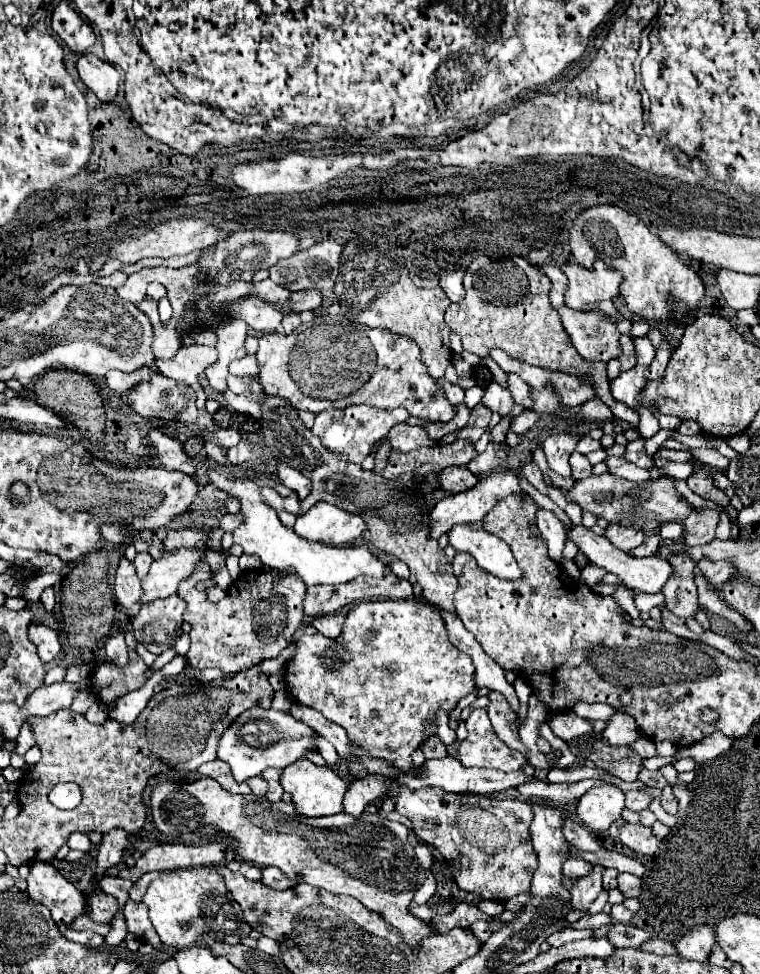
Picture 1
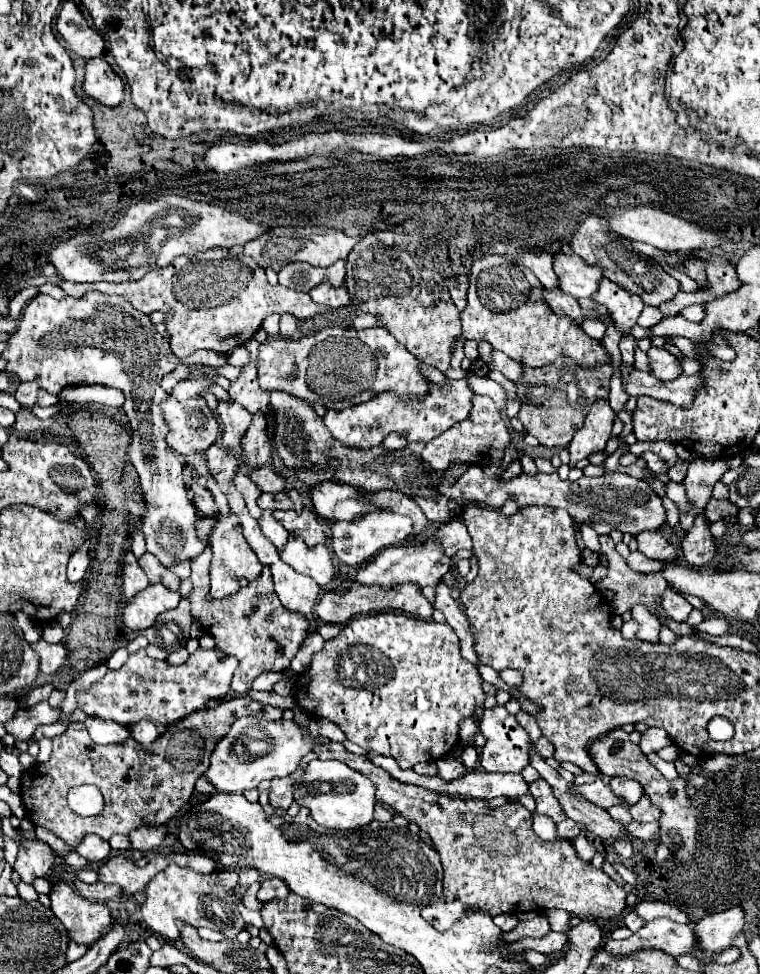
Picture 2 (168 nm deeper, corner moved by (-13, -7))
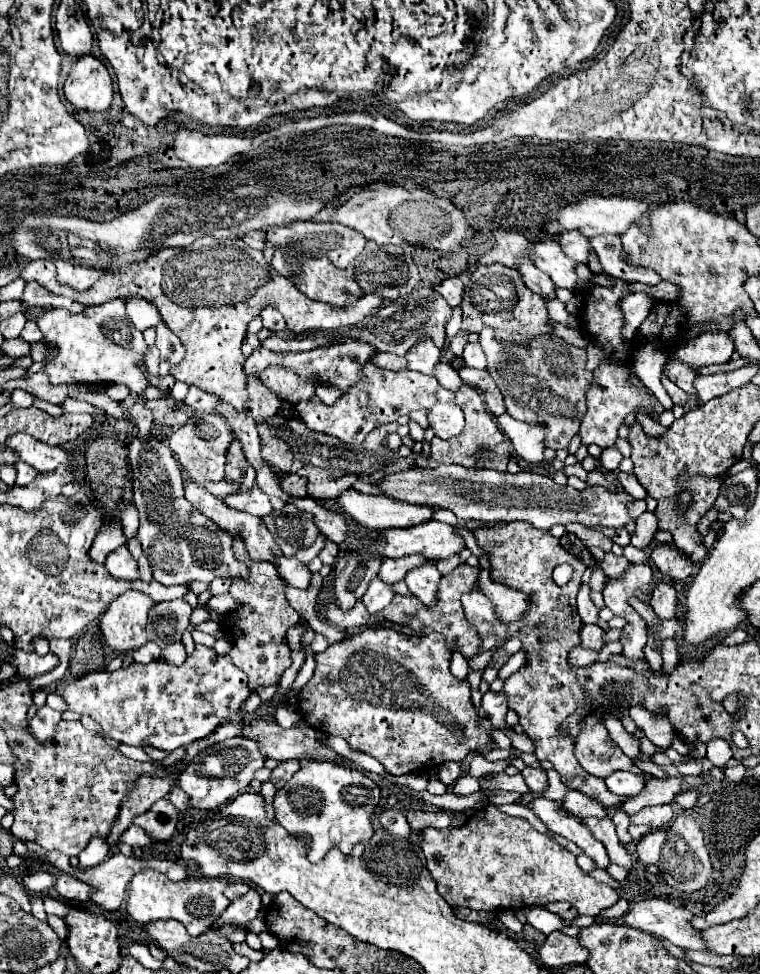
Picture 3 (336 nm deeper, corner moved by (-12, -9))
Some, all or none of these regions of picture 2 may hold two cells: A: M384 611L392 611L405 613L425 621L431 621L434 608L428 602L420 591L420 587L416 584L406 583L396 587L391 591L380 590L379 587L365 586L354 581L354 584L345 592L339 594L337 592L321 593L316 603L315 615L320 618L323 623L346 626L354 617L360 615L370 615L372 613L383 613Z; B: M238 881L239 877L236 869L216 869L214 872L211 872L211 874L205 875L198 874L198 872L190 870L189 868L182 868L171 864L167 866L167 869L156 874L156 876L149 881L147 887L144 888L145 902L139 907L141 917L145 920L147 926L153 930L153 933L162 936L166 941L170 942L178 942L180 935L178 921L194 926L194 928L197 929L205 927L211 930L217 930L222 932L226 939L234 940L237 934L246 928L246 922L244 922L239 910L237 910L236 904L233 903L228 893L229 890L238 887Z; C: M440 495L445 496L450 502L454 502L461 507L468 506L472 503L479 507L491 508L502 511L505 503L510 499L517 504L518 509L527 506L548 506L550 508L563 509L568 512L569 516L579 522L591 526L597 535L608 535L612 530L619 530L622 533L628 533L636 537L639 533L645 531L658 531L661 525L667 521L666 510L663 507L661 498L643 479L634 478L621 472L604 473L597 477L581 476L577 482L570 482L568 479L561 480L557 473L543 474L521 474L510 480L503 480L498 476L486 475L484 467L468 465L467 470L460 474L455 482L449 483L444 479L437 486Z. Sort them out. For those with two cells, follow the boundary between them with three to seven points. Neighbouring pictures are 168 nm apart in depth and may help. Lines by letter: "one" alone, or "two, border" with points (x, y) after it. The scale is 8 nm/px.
A: one
B: one
C: one

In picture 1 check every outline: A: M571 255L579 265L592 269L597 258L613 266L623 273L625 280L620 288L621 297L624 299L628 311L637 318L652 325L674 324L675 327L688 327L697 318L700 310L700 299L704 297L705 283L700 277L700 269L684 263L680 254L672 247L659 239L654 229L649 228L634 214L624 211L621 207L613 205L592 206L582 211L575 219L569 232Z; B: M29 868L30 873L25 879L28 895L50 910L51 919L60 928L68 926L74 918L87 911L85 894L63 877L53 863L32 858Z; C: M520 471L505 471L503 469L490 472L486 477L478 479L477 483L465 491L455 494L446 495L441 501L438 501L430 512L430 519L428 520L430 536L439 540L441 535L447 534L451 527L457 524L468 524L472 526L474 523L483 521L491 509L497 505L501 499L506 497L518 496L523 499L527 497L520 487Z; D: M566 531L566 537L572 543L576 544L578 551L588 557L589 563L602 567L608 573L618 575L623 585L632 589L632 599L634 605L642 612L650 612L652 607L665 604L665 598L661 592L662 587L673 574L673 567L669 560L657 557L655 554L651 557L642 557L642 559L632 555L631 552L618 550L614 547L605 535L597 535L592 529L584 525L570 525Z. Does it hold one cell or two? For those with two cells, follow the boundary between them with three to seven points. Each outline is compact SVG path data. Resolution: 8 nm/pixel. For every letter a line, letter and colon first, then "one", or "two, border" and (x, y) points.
A: one
B: one
C: one
D: two, border (632, 590), (636, 589), (643, 592), (660, 591)

